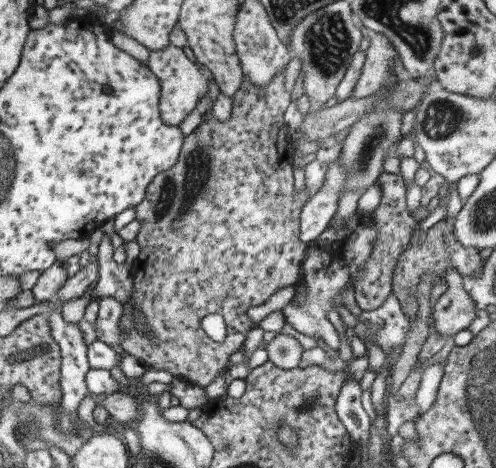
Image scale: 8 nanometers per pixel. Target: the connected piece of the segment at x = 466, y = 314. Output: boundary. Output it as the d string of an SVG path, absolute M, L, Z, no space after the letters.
M446 270L447 290L438 297L434 306L434 327L440 335L456 335L466 330L476 318L477 307L462 284L463 276L454 270Z

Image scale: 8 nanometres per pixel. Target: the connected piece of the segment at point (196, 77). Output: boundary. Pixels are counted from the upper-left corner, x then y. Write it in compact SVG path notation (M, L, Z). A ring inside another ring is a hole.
M172 44L162 50L150 50L147 67L160 80L160 117L164 123L178 127L179 124L194 110L198 101L207 94L210 80L203 66L198 66L178 46Z

